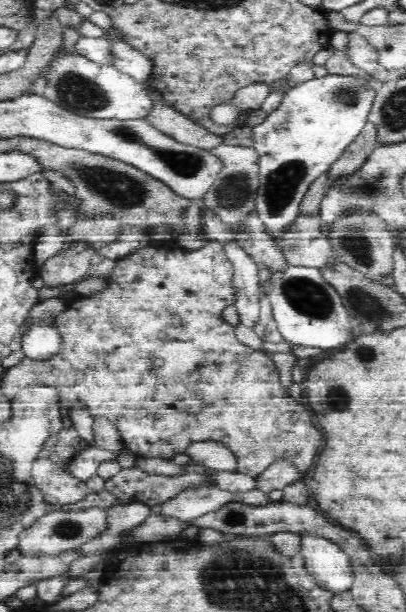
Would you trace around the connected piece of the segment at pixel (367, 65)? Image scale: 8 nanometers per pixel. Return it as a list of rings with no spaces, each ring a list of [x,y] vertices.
[[[351,32],[348,35],[349,56],[347,58],[360,70],[375,75],[380,83],[385,82],[387,70],[379,63],[379,49],[369,39],[358,33]]]

